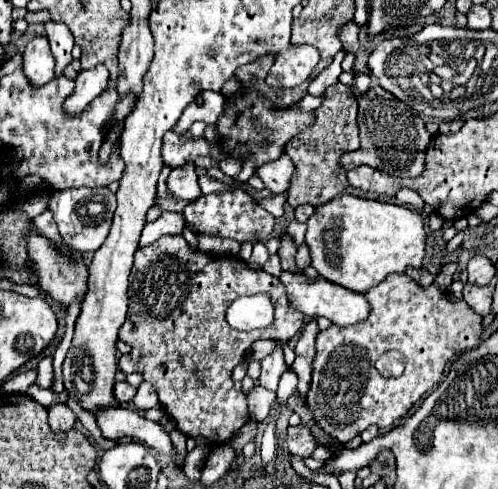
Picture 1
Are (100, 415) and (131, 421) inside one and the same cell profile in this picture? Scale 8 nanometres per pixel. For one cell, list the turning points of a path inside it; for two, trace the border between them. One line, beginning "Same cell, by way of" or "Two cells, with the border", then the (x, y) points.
Same cell, by way of (116, 416)

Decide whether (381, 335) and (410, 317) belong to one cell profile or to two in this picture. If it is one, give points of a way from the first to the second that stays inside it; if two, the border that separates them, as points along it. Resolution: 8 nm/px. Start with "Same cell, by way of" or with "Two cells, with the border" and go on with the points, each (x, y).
Same cell, by way of (397, 329)

